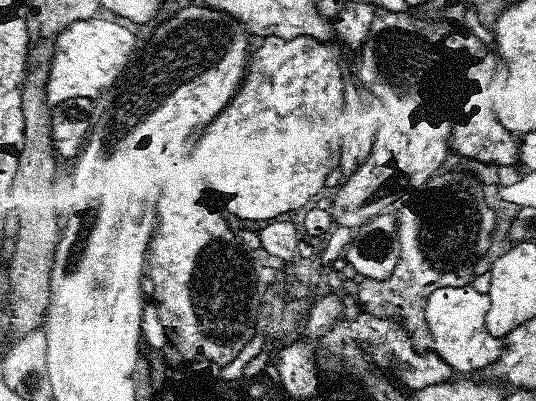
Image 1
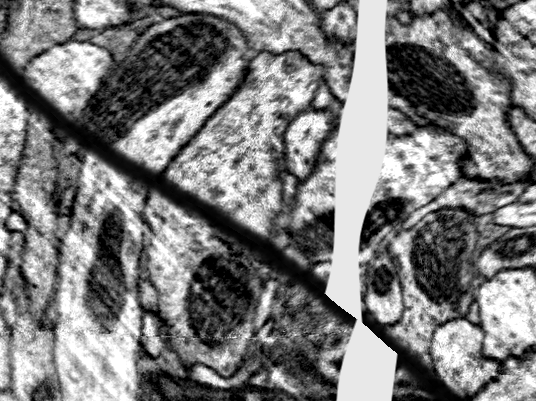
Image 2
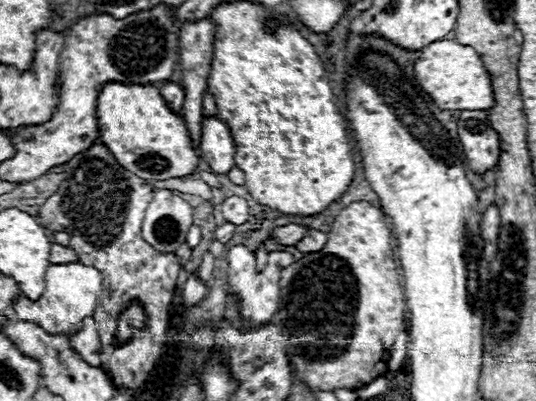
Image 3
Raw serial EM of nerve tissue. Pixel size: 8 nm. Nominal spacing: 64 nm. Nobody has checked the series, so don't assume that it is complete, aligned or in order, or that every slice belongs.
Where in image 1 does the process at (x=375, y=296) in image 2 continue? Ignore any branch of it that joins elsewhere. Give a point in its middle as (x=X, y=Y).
(x=373, y=251)

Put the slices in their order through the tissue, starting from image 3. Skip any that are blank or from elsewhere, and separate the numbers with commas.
3, 1, 2

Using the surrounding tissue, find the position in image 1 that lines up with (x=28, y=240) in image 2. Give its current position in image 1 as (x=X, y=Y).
(x=26, y=244)

